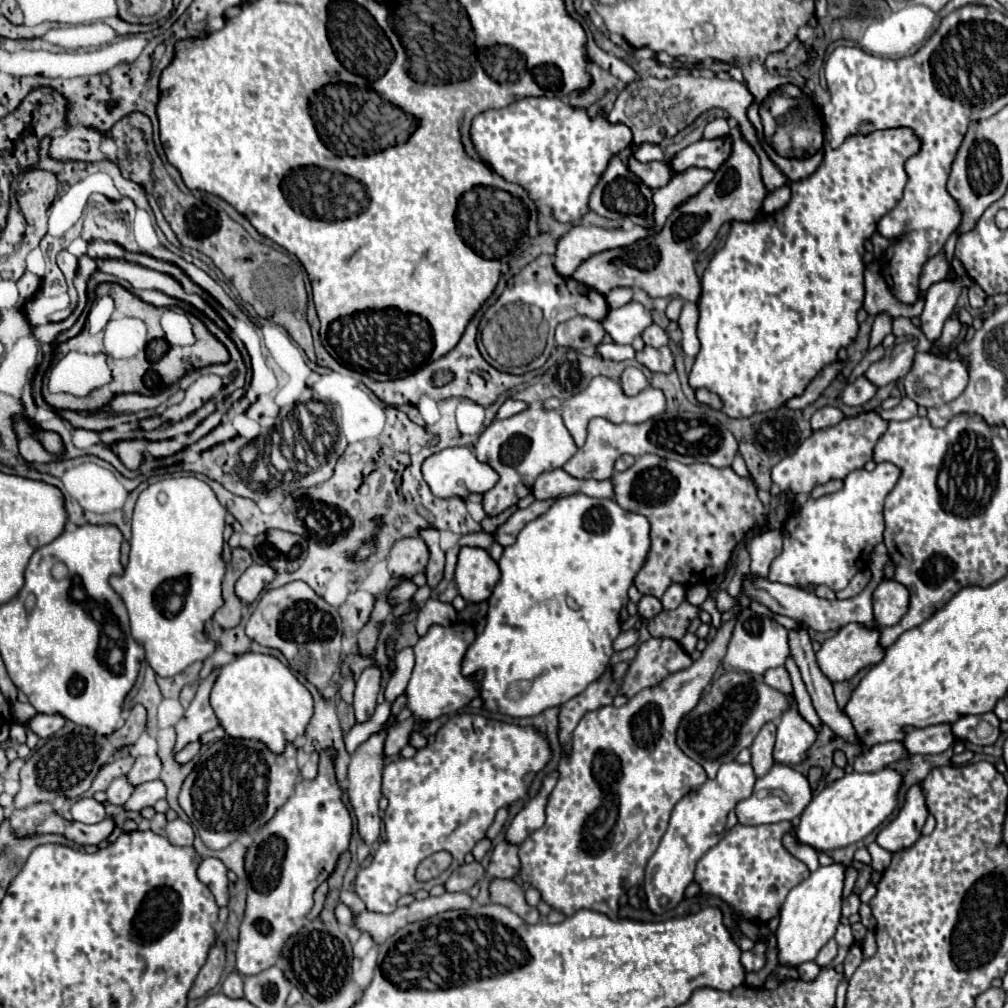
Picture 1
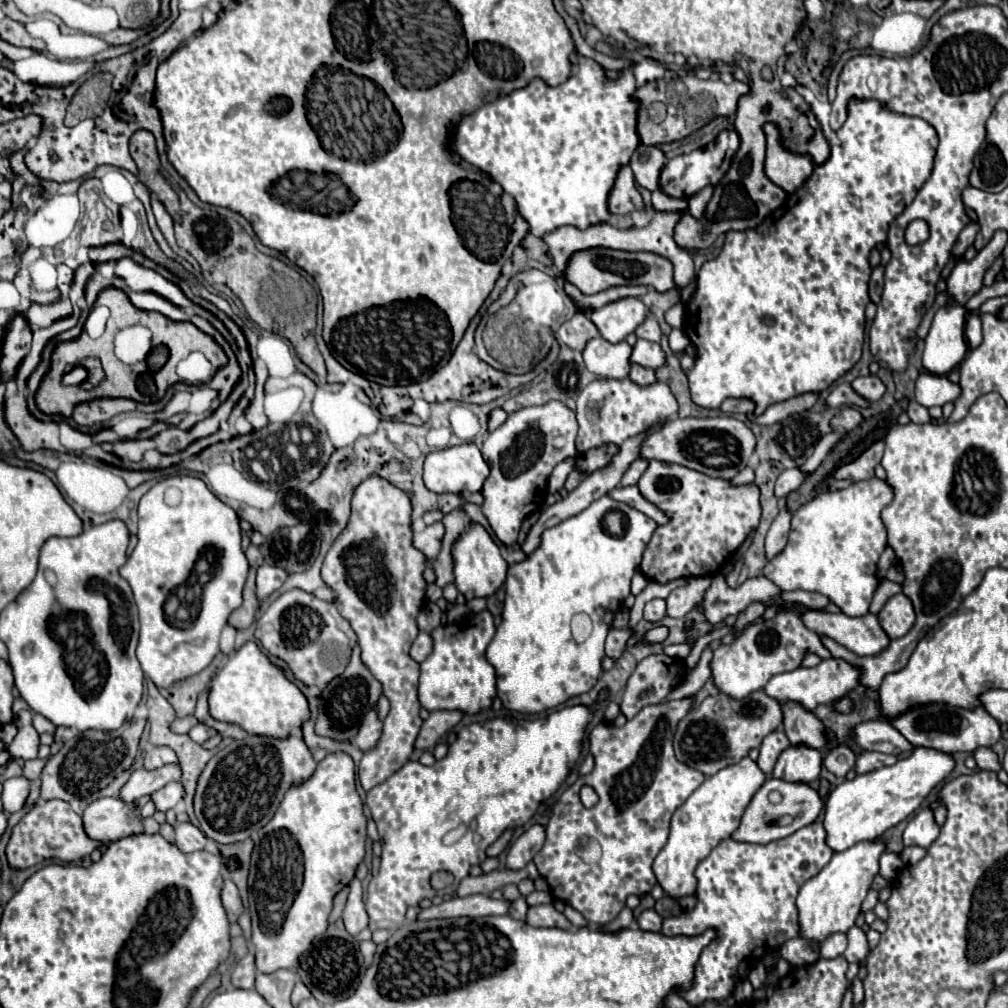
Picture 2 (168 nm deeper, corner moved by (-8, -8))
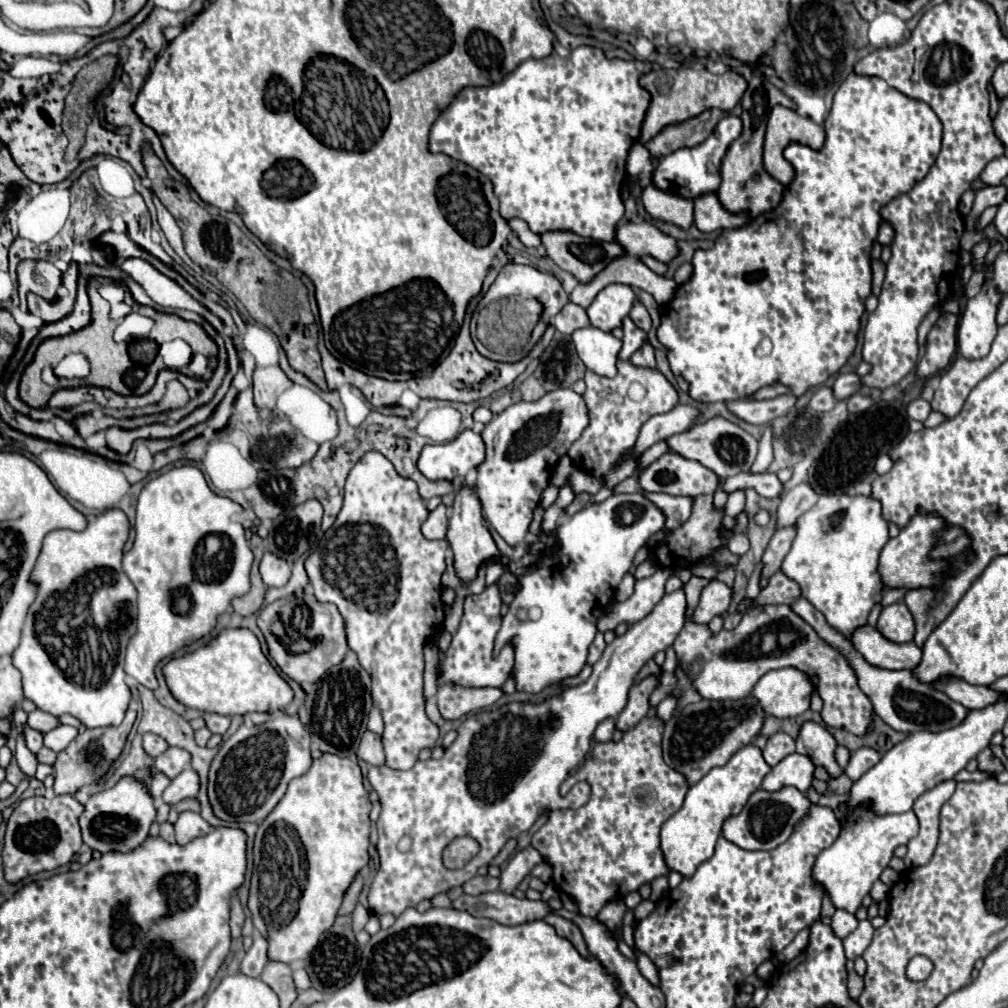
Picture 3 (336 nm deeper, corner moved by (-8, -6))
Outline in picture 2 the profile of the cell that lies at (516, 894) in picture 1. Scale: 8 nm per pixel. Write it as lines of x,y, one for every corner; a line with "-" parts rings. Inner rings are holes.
536,905
528,907
526,923
532,927
560,927
560,929
572,929
570,921
558,913
552,905

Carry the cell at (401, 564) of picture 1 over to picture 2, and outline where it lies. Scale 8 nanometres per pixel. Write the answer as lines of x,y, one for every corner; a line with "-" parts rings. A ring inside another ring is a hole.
418,519
412,523
412,531
414,547
420,549
426,559
436,559
444,537
444,525
434,523
426,526
422,519

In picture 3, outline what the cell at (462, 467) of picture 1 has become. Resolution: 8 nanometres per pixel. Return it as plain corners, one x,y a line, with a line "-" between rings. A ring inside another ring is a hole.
464,429
456,439
440,445
426,445
418,459
418,469
432,481
464,477
484,461
484,443
478,433

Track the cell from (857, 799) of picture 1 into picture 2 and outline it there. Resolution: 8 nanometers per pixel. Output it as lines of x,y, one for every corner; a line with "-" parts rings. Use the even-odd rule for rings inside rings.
916,747
910,757
898,759
892,767
882,767
872,773
858,775
852,781
840,783
830,791
824,807
824,829
826,829
826,845
840,853
860,841
876,841
890,827
908,819
920,803
928,797
928,793
948,777
954,767
954,759
946,753

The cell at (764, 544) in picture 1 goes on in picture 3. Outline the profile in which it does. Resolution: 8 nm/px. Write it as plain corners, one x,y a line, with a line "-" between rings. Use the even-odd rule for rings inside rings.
802,481
794,489
790,489
786,497
782,497
778,507
778,527
788,527
796,523
796,519
804,511
808,511
816,501
818,501
818,493
812,491
808,481

